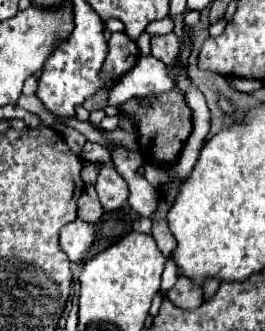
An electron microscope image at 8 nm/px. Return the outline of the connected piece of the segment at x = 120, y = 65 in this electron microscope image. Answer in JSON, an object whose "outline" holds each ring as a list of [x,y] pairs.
{"outline":[[[114,32],[108,40],[108,56],[102,64],[102,82],[106,84],[104,90],[110,90],[112,82],[118,82],[126,72],[130,72],[138,58],[140,50],[136,42],[124,32]]]}

